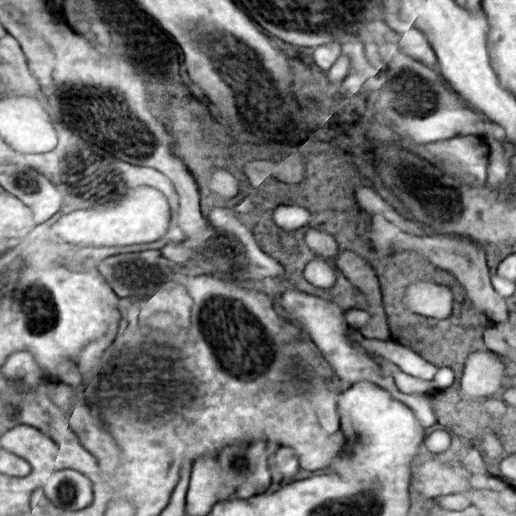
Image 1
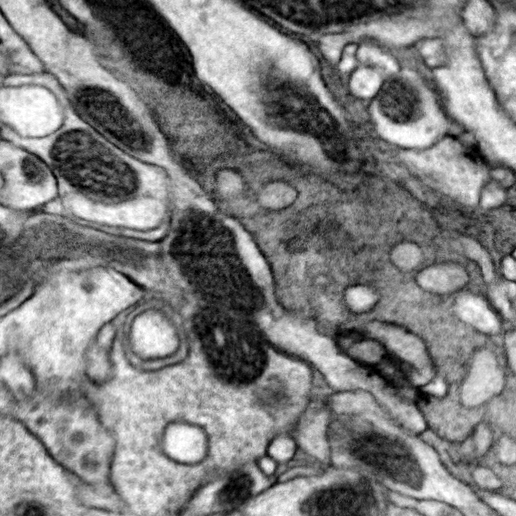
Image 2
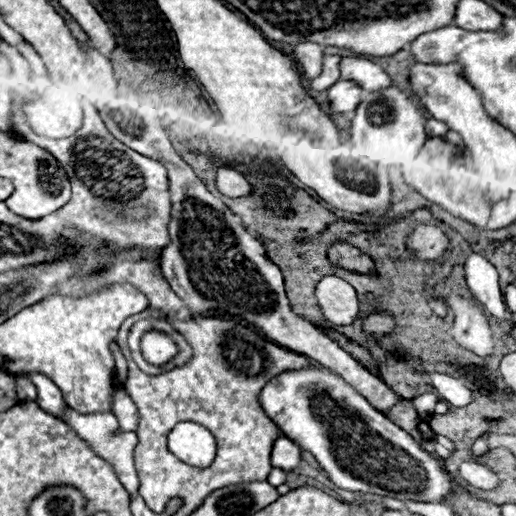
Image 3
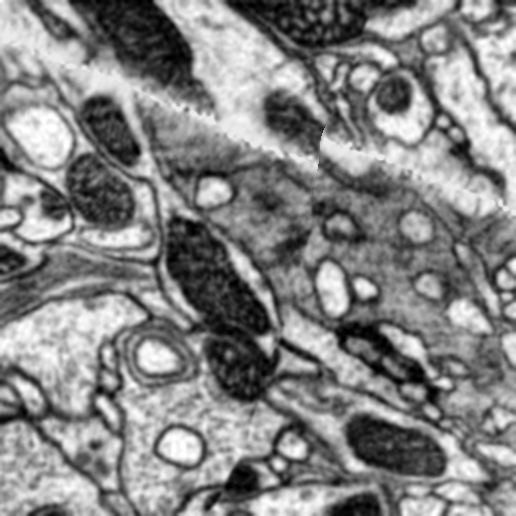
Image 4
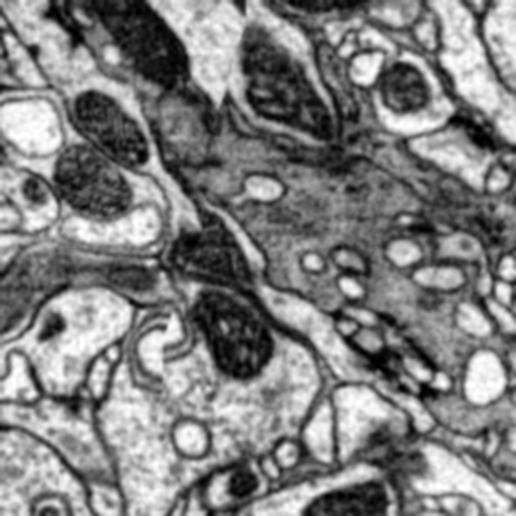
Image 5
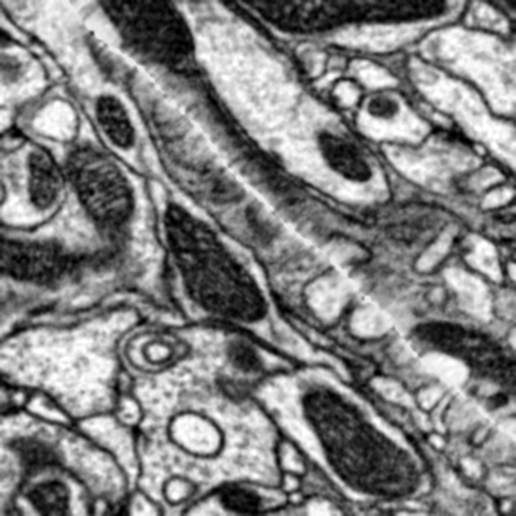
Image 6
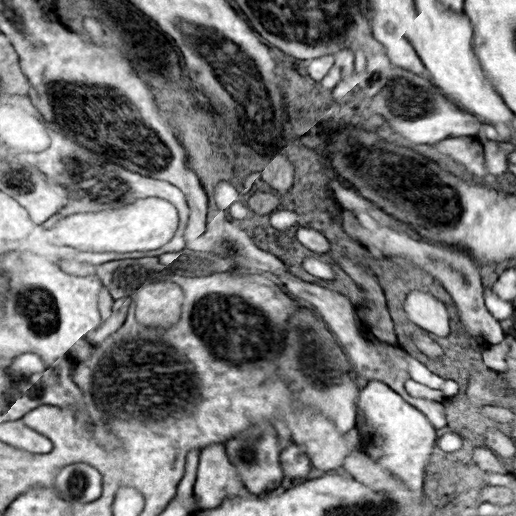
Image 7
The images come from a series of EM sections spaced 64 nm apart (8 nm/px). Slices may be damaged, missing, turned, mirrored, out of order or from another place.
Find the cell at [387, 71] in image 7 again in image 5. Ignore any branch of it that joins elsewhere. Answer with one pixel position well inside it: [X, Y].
[367, 67]

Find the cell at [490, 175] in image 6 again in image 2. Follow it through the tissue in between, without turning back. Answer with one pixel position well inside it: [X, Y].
[503, 176]

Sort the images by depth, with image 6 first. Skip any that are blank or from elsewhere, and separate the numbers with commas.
6, 3, 4, 2, 5, 1, 7

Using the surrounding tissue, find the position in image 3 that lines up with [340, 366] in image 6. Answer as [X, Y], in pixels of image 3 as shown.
[345, 361]

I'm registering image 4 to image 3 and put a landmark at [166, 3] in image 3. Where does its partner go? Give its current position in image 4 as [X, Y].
[174, 10]

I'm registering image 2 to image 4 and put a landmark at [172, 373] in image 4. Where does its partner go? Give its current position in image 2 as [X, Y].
[164, 355]

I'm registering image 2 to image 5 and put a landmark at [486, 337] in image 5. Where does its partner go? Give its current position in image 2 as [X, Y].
[490, 331]

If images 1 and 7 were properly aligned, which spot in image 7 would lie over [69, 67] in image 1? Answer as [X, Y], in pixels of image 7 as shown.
[61, 66]

